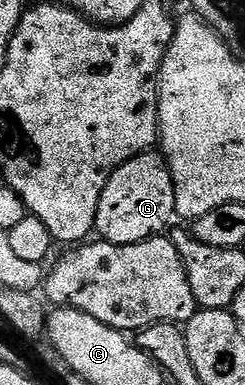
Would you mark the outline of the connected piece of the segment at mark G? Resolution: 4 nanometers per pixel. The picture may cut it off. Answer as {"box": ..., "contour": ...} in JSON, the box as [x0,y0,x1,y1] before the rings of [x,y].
{"box":[95,152,176,246],"contour":[[[149,152],[126,160],[110,176],[106,188],[102,188],[102,200],[98,200],[95,233],[115,246],[138,244],[163,235],[175,218],[176,189],[172,173],[163,153]]]}

